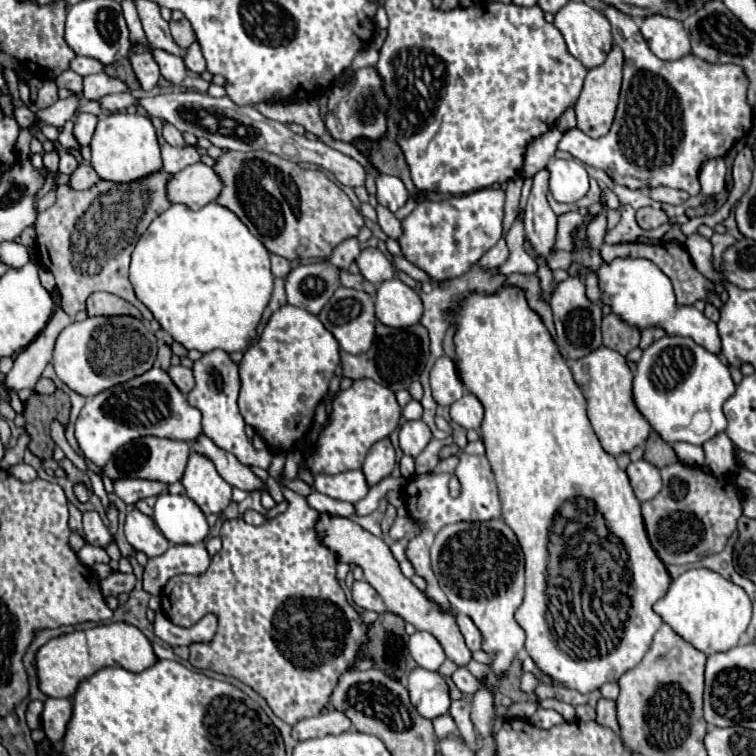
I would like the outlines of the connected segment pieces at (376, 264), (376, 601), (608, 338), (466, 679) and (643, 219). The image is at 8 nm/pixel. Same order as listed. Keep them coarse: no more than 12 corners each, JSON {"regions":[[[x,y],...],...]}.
{"regions":[[[376,247],[362,249],[362,277],[380,285],[396,277],[394,265]],[[354,581],[352,599],[362,609],[382,613],[382,597],[368,581]],[[610,313],[602,319],[606,347],[626,357],[640,329]],[[460,667],[452,679],[456,687],[470,695],[480,689],[480,681]],[[642,207],[636,221],[642,229],[656,229],[668,217],[662,209]]]}

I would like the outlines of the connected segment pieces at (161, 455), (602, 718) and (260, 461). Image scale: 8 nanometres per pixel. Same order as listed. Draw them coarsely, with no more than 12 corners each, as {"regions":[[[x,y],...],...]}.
{"regions":[[[140,437],[120,447],[104,477],[176,483],[184,441]],[[600,699],[596,721],[620,735],[616,701]],[[226,351],[194,361],[190,405],[220,449],[268,469],[238,411],[238,365]]]}

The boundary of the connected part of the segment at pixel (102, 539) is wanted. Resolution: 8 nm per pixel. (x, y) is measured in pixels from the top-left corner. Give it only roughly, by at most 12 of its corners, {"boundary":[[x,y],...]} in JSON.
{"boundary":[[96,511],[84,513],[84,537],[90,545],[114,541],[116,523],[106,527]]}

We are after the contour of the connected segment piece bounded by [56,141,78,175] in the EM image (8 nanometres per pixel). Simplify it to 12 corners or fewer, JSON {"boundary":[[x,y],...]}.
{"boundary":[[56,141],[60,155],[60,173],[70,175],[78,161],[66,147]]}

